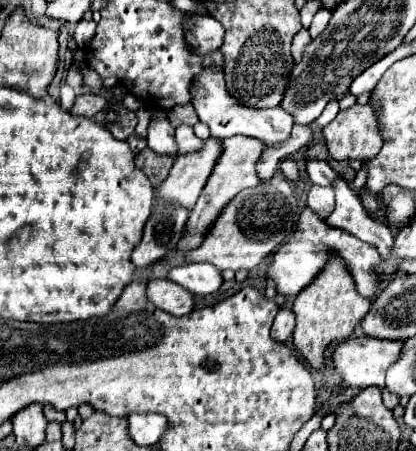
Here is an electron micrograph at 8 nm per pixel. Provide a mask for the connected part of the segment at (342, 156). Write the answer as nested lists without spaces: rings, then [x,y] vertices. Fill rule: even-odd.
[[[354,105],[340,111],[336,119],[322,129],[330,157],[338,161],[366,161],[372,159],[380,147],[382,137],[370,105]]]

